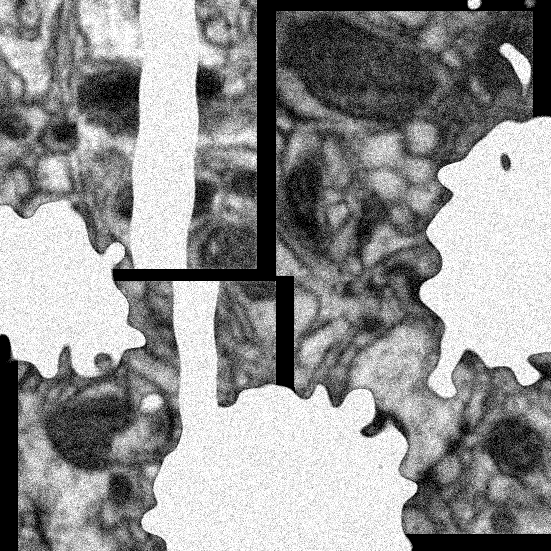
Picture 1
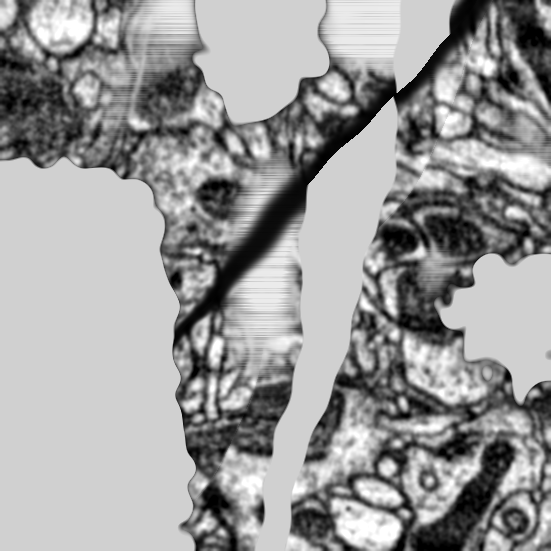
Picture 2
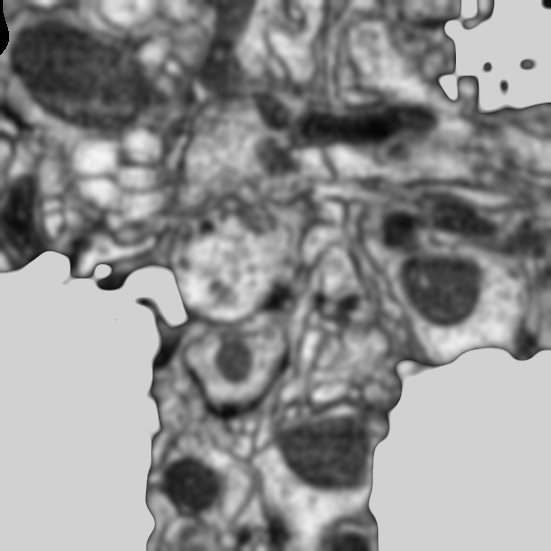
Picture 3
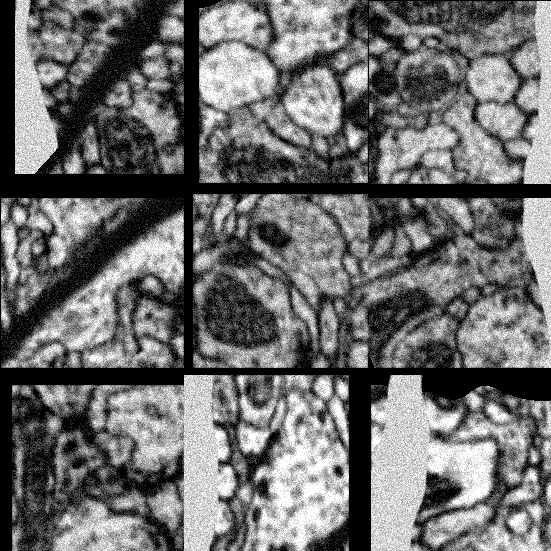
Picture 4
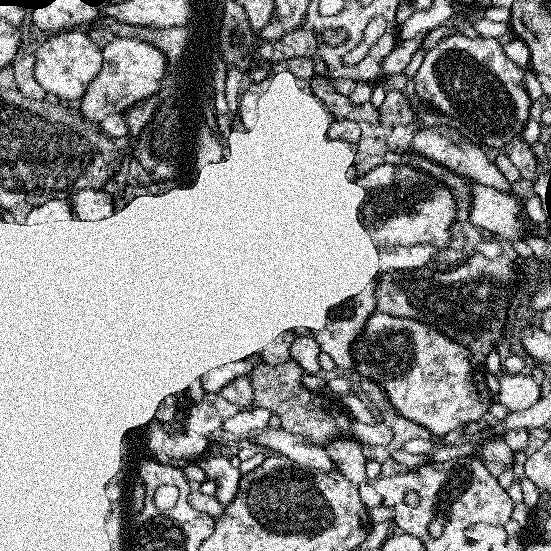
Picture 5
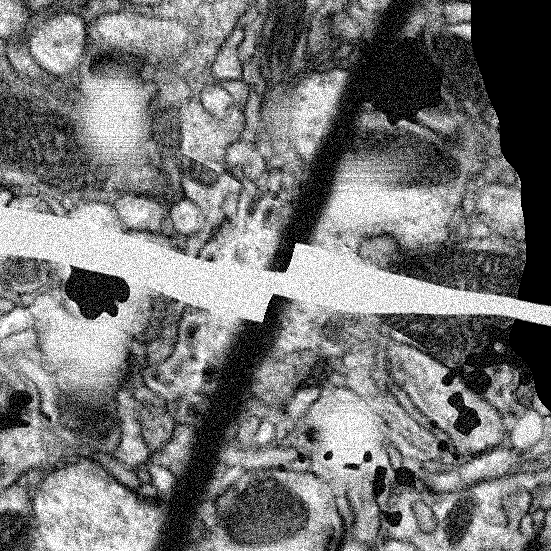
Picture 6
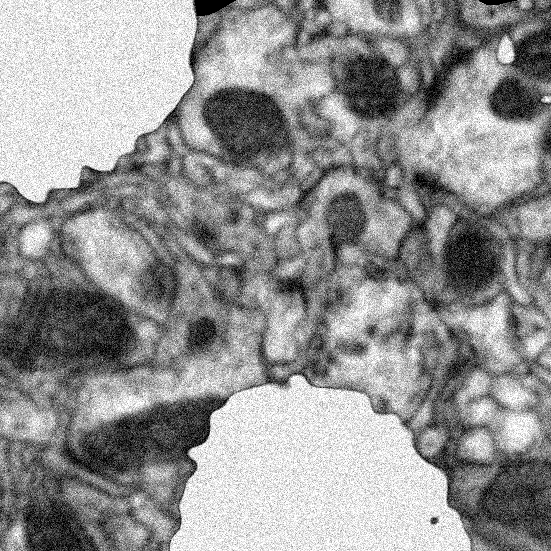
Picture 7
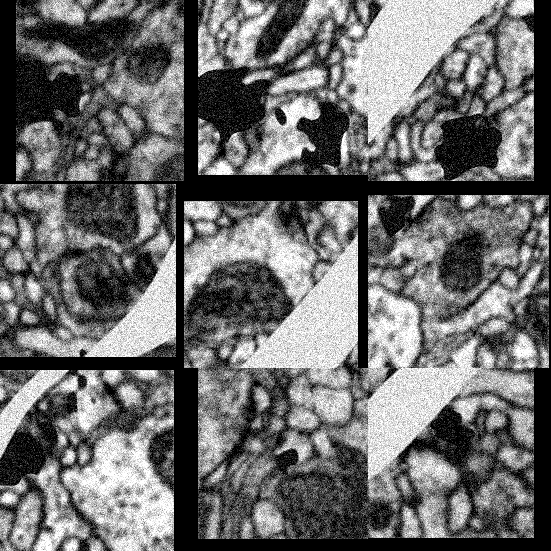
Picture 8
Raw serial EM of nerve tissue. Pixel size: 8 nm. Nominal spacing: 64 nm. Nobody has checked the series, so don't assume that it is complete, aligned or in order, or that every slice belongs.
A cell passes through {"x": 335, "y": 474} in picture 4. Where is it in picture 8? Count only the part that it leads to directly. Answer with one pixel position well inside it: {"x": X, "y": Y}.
{"x": 375, "y": 337}

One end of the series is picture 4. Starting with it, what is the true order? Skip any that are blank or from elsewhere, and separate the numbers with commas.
4, 6, 7, 5, 1, 3, 2, 8

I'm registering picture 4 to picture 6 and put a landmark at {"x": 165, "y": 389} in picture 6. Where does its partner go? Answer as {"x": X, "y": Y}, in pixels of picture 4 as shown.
{"x": 70, "y": 5}

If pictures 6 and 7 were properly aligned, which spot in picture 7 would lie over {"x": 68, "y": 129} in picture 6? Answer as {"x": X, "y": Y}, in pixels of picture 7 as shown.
{"x": 531, "y": 519}

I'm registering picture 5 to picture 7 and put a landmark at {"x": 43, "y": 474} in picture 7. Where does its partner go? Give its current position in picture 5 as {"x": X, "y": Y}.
{"x": 496, "y": 160}

